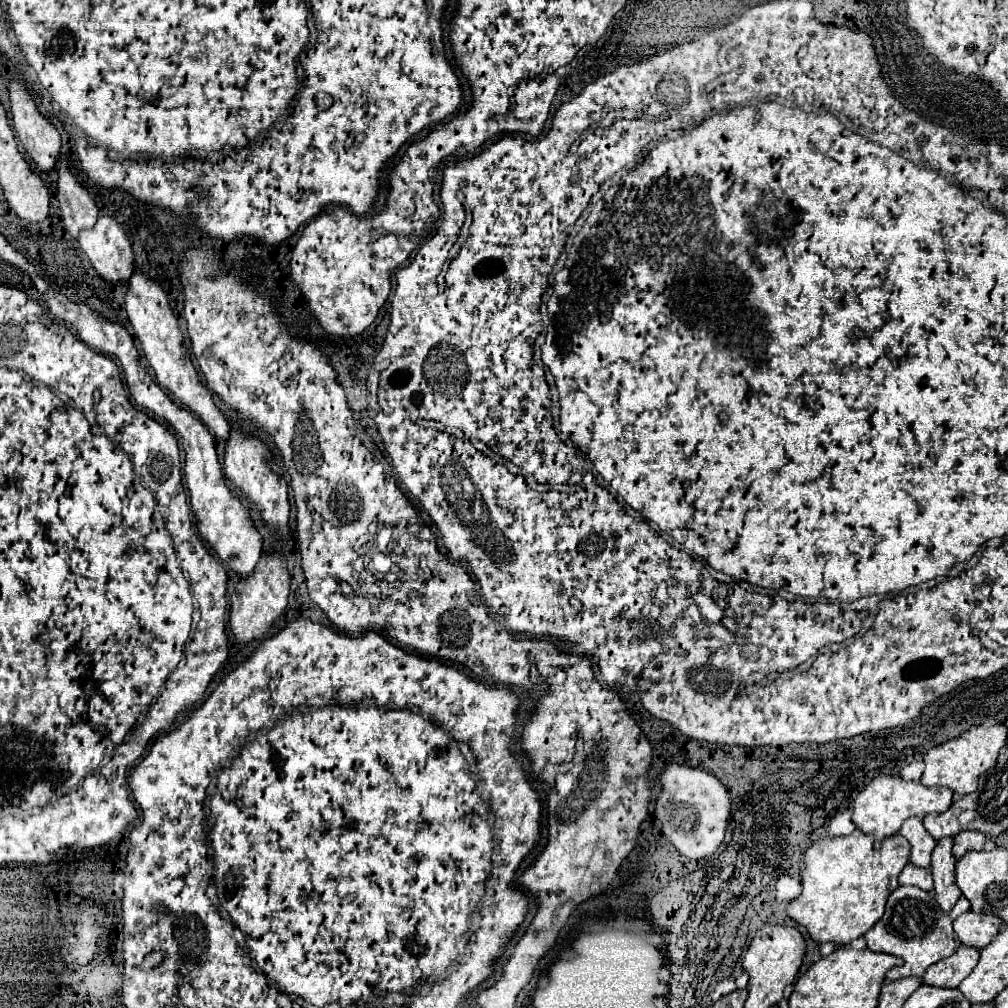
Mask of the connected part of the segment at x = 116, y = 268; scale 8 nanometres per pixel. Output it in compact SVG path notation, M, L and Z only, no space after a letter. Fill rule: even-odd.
M99 216L93 228L79 232L79 244L101 278L119 282L133 274L135 260L131 242L117 220Z

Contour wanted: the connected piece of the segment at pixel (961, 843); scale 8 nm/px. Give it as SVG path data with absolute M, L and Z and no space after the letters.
M971 830L959 832L953 838L953 856L961 858L967 850L983 850L983 844L985 844L985 834L971 832Z

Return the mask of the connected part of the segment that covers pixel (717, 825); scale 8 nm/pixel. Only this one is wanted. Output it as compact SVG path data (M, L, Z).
M669 764L661 774L661 792L655 802L655 814L663 826L663 834L675 848L691 860L701 860L723 846L731 818L731 794L719 778L701 768Z

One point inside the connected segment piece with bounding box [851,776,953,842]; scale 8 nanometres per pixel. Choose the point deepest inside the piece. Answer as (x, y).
(880, 809)

